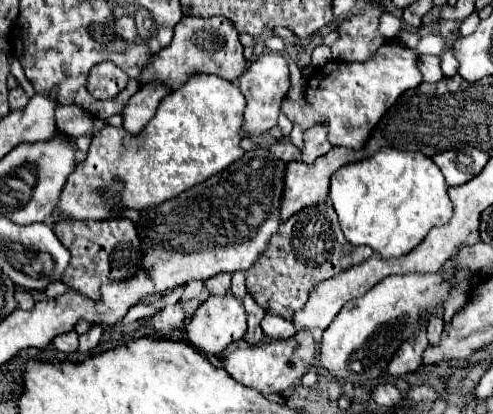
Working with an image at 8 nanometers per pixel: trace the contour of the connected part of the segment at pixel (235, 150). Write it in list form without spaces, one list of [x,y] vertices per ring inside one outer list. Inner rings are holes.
[[[195,75],[183,87],[171,91],[159,105],[155,117],[145,125],[139,135],[131,135],[117,127],[103,127],[91,141],[87,151],[87,159],[77,165],[77,169],[69,175],[55,213],[59,219],[75,219],[75,221],[103,221],[115,219],[117,213],[111,213],[113,203],[123,203],[129,209],[141,211],[145,207],[153,207],[181,195],[183,191],[207,181],[211,175],[227,169],[235,159],[239,159],[245,151],[241,147],[241,129],[243,129],[243,109],[245,97],[239,87],[231,81],[225,81],[217,75]],[[111,183],[123,183],[119,195],[111,189]]]

